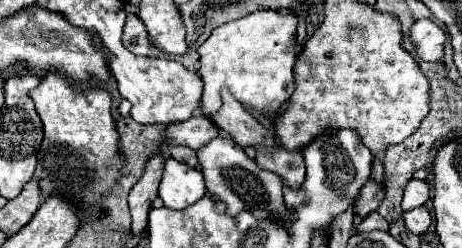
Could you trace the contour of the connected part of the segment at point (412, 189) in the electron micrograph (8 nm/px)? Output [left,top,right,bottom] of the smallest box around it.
[402,178,430,210]

